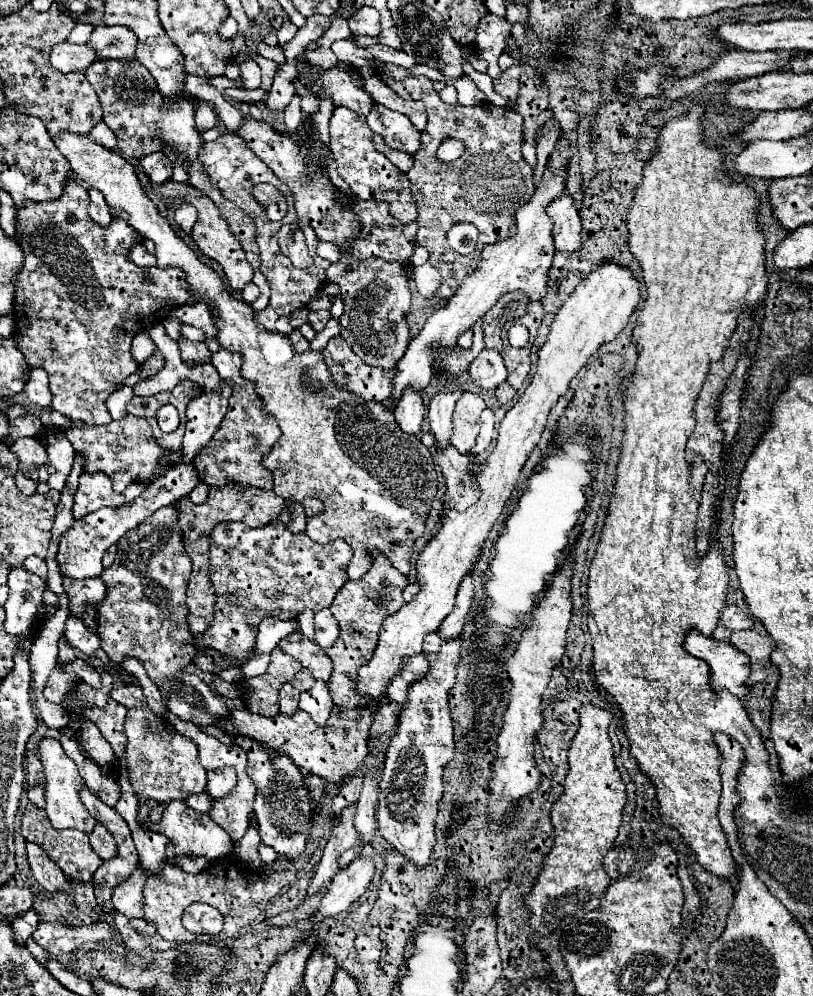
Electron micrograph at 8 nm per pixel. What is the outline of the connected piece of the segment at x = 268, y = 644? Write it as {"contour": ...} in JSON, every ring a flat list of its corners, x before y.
{"contour":[[264,617,258,625,258,641,256,641,256,655,270,653,282,637,298,629,298,621,280,621,278,617]]}

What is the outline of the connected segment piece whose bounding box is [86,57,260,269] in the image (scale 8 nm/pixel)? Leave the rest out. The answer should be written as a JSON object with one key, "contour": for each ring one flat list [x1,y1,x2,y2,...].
{"contour":[[132,57,132,61,104,61,104,59,98,59,86,69,86,77,88,77,90,85,96,89,98,99,102,103,102,109,104,109,104,119,102,121,118,137,120,153,124,157,140,159,148,153,158,151,160,145,162,145,160,141,164,141,166,145,172,145,176,149,178,157,188,159,188,183,214,199,214,203,220,207,220,213,228,221,230,231,244,245,248,263,254,269,258,269,260,267,260,255,258,255,258,245,256,245,256,225,254,225,252,217,248,217,242,209,232,205,232,201,222,197,222,193,214,185,210,185,210,177,200,167,198,151,202,149,204,141,202,141,200,133,194,127,194,109,192,109,192,105,188,101,182,101,182,103,166,101,160,95,160,91,156,89,156,83,152,81,148,69,144,69,144,65,140,65,140,61,136,61,134,57]]}

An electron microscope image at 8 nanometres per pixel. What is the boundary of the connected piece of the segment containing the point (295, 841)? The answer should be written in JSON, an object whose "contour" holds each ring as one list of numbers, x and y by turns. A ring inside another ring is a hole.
{"contour":[[236,737,236,743,246,749,248,753,248,777,256,785,256,803,254,813,258,817,259,835,261,842,276,851,276,861,270,865,270,869,276,869,276,863,280,859,296,861,306,847,310,829,312,829,312,807,310,807,310,795,302,785,302,773,300,769,288,759,288,755,278,753,276,761,268,759,268,751,260,747,258,741,250,737],[288,809,288,813,286,813],[290,809,296,809,290,813],[282,839,282,841,280,841]]}

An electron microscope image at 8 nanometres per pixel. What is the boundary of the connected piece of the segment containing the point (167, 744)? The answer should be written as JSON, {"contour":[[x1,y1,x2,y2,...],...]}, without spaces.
{"contour":[[122,685,116,687,110,697,122,705,126,705,128,715,124,721,128,745,126,745,126,763,130,773,130,783,134,785,140,803,154,799,158,803,168,803,172,799,186,801,194,793,206,791,206,769,198,761,196,743,172,729,172,725,164,717,156,717,142,693,142,687]]}

